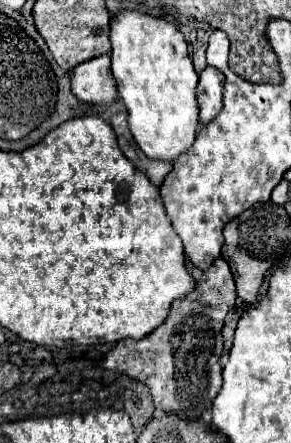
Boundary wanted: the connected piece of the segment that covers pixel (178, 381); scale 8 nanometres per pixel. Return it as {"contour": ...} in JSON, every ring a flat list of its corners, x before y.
{"contour":[[224,258,214,260,208,270,198,270,188,264,188,272,196,280,196,290,184,300,176,300,166,322,142,340,120,340,100,361,100,366,128,374,146,384,154,406,164,414,198,420,222,386,222,326,236,302,236,284]]}

